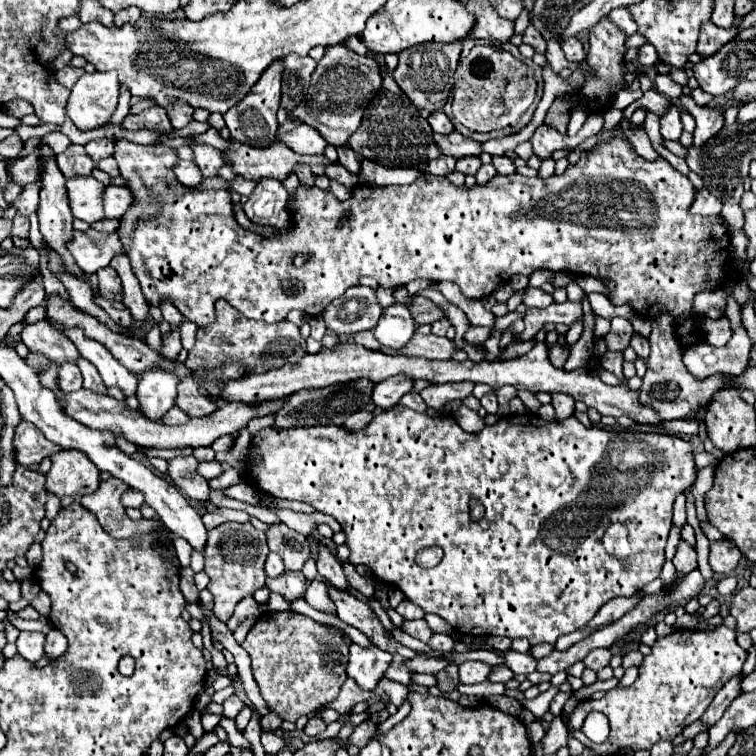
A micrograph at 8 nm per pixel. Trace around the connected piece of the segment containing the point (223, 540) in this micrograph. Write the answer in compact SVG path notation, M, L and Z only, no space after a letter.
M222 523L220 527L208 533L208 543L204 549L204 557L206 557L204 571L210 577L208 591L214 595L216 601L212 613L222 623L226 623L232 617L232 611L242 597L252 595L258 587L264 585L266 555L268 555L266 535L256 527L252 527L250 523Z

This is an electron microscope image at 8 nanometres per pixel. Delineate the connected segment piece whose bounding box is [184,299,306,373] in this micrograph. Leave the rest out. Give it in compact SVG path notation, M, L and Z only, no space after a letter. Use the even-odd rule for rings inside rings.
M220 299L215 303L216 321L206 327L198 327L196 333L196 345L188 353L188 359L184 365L188 369L198 367L216 367L228 361L242 361L248 365L250 373L264 373L270 369L278 369L284 363L300 361L300 357L306 355L306 341L300 335L300 329L290 321L280 321L276 325L268 325L264 321L252 321L240 315L232 305Z

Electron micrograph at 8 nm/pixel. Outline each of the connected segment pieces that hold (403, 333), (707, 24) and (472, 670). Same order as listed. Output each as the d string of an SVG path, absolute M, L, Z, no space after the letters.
M394 305L384 309L372 333L378 339L378 343L390 349L400 349L404 347L404 341L408 341L408 337L414 333L414 319L406 307Z
M736 17L730 29L718 27L718 25L714 25L712 21L704 21L702 27L700 27L700 39L698 39L696 53L698 53L702 59L706 59L706 57L710 57L712 53L716 53L722 45L726 45L728 41L732 41L732 39L738 35L740 21L742 21L742 19Z
M466 661L458 665L458 671L460 671L460 683L480 683L488 679L492 667L482 661Z

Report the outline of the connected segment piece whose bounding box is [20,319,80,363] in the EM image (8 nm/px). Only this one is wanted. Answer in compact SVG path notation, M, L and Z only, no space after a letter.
M48 319L24 325L20 333L20 341L30 351L44 353L48 359L56 363L64 363L64 361L76 363L76 357L80 355L76 345L72 345L72 341L68 341L68 337L62 331L54 331L54 329L50 331L50 325L52 323Z

